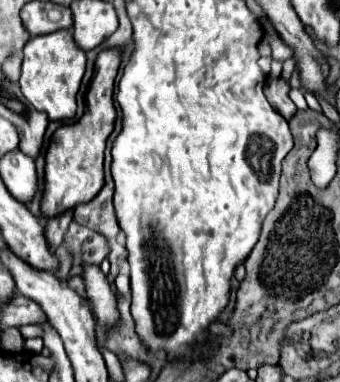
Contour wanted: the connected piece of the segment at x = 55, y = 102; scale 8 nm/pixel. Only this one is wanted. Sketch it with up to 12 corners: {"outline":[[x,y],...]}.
{"outline":[[70,30],[24,46],[20,88],[48,120],[76,116],[86,54]]}

